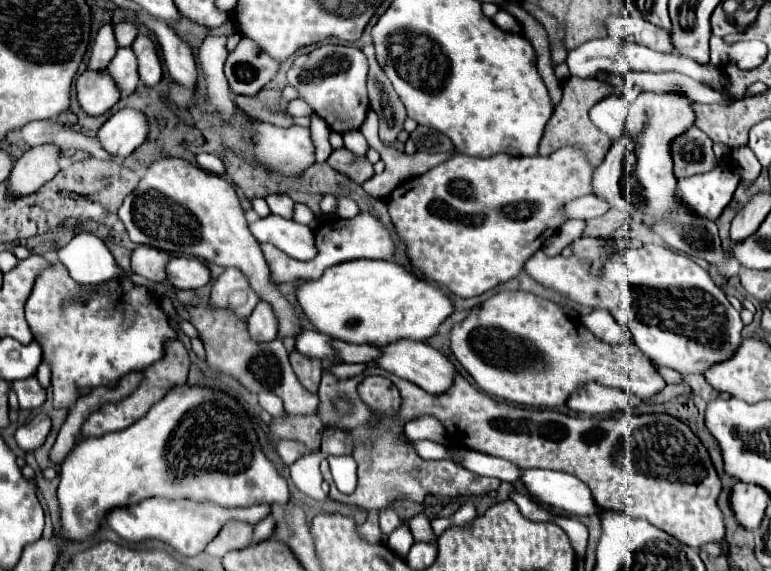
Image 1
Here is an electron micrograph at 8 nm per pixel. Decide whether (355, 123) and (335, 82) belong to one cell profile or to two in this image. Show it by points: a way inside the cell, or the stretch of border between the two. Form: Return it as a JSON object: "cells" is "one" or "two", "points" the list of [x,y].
{"cells":"one","points":[[348,104]]}

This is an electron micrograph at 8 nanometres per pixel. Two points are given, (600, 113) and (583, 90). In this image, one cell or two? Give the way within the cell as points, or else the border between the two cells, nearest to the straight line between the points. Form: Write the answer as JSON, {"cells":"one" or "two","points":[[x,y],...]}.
{"cells":"two","points":[[603,132],[590,119],[590,109],[609,96]]}

